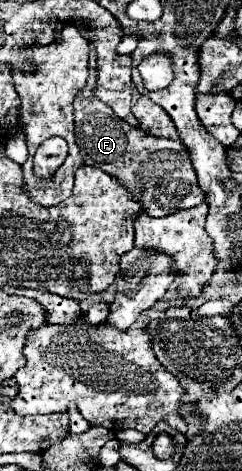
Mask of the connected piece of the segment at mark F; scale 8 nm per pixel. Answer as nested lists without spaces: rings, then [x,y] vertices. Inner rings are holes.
[[[95,57],[89,59],[89,77],[85,87],[75,97],[75,143],[83,157],[83,163],[89,167],[99,167],[111,177],[119,179],[121,185],[129,191],[133,201],[141,203],[141,211],[151,217],[163,217],[179,209],[191,209],[205,201],[205,193],[197,187],[195,171],[189,163],[189,153],[181,141],[161,139],[145,135],[139,127],[127,125],[123,119],[117,119],[113,111],[97,101],[93,87],[97,83]]]

